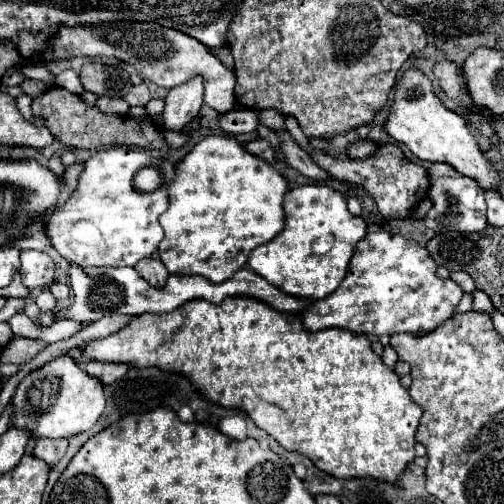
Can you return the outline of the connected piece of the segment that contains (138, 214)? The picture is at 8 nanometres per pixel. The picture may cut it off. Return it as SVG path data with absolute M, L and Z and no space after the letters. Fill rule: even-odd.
M127 147L97 151L85 161L85 169L69 199L49 213L43 233L63 259L79 267L133 267L137 261L151 257L161 243L157 219L169 207L167 185L173 181L173 175L173 163L153 159L145 151ZM143 167L155 167L161 175L161 185L155 193L141 193L133 187L133 177Z

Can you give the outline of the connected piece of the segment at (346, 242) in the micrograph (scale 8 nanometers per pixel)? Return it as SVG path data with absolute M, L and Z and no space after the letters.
M303 185L287 191L283 197L283 213L285 213L283 231L269 243L263 243L255 247L255 251L251 251L247 261L249 269L261 275L263 279L267 279L271 285L285 291L287 295L295 295L297 299L313 299L313 301L323 299L329 293L333 293L343 281L353 249L357 241L365 237L367 225L361 217L353 217L347 209L347 199L339 191L327 185Z

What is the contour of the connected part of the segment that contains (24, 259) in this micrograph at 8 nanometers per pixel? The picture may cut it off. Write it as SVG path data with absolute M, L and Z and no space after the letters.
M21 251L21 277L29 289L45 287L53 281L55 263L47 253Z

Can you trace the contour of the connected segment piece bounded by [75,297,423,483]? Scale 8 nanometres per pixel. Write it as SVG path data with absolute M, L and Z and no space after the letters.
M229 297L229 299L225 299L221 305L213 305L213 303L207 303L207 301L203 301L203 299L195 299L195 301L189 301L189 303L185 303L185 305L181 305L179 309L175 309L175 311L171 311L171 313L163 313L163 315L155 315L155 313L143 313L143 315L137 315L137 317L133 317L133 321L125 327L125 329L121 329L121 331L117 331L117 333L113 333L113 335L109 335L109 337L105 337L105 339L97 339L97 341L91 341L91 343L85 343L85 345L81 345L79 347L79 355L75 357L75 361L77 361L77 365L81 365L81 363L87 363L87 361L101 361L101 363L127 363L127 365L133 365L133 367L139 367L139 369L143 369L143 367L159 367L161 371L169 371L169 373L181 373L183 377L187 377L189 381L191 381L191 385L207 399L207 401L211 401L211 403L217 403L217 405L221 405L221 407L227 407L227 409L241 409L241 411L245 411L251 419L253 419L253 423L259 427L259 429L263 429L263 431L267 431L281 447L285 447L287 451L299 451L299 453L303 453L303 455L307 455L321 471L325 471L325 473L329 473L329 475L333 475L333 477L337 477L337 479L351 479L351 477L373 477L373 479L379 479L379 481L387 481L387 483L397 483L399 481L399 477L403 475L403 471L407 469L407 465L415 459L415 433L417 433L417 427L419 427L419 423L421 423L421 407L411 399L411 395L409 395L409 391L407 389L403 389L401 387L401 383L399 383L399 375L397 373L393 373L389 367L385 367L383 365L383 361L381 361L381 357L379 355L375 355L373 353L373 349L371 349L371 341L365 337L365 335L361 335L361 333L353 333L351 335L351 331L345 331L345 329L325 329L325 331L317 331L317 333L307 333L305 329L303 329L303 325L299 325L301 321L295 317L295 313L293 315L287 315L287 313L279 313L279 311L275 311L275 309L271 309L267 303L263 303L263 301L259 301L259 299L253 299L253 297Z

